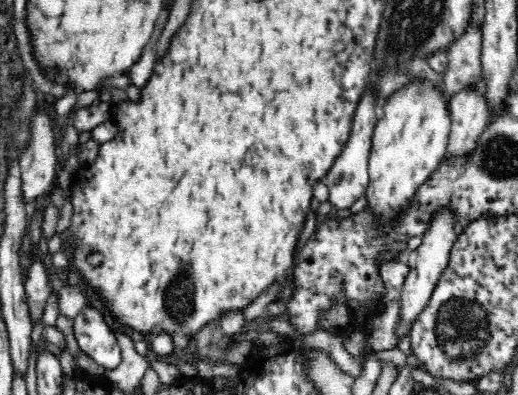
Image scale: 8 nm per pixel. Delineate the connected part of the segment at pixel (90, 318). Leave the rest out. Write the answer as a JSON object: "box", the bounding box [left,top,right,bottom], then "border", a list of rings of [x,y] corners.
{"box":[72,304,121,370],"border":[[[96,304],[86,307],[72,320],[74,336],[79,349],[90,356],[106,370],[116,369],[120,365],[121,347],[115,333],[102,316],[102,310]]]}

